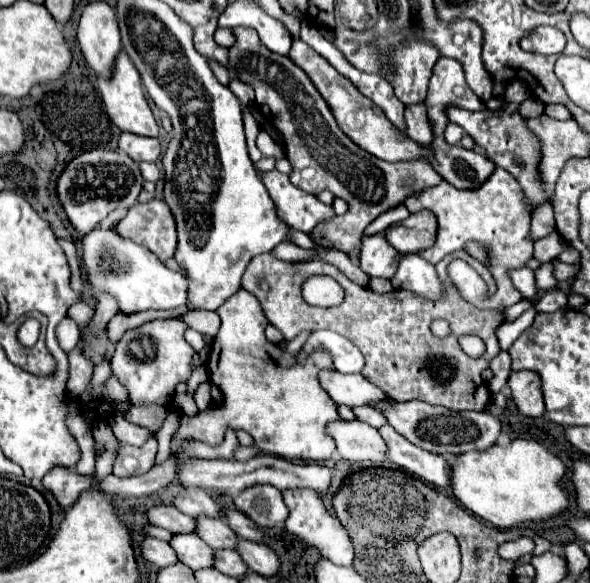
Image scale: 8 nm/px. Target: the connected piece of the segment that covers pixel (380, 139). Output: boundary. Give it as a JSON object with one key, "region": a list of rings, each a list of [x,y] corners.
{"region":[[[293,38],[293,46],[289,50],[289,58],[311,78],[311,82],[315,84],[315,88],[319,90],[319,94],[323,96],[323,100],[331,106],[331,112],[339,124],[339,128],[351,136],[351,140],[363,148],[365,152],[385,160],[385,162],[401,162],[401,160],[413,160],[421,156],[421,150],[415,142],[411,142],[407,138],[407,134],[401,134],[399,128],[395,128],[385,112],[375,106],[369,98],[365,98],[357,86],[353,86],[351,80],[347,80],[345,76],[341,76],[321,54],[317,54],[309,44],[305,44],[299,38]]]}

